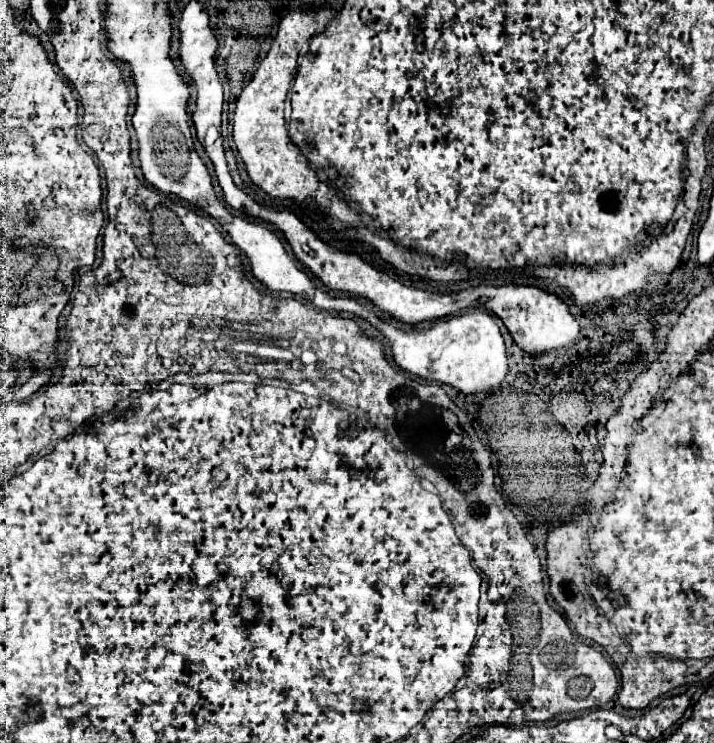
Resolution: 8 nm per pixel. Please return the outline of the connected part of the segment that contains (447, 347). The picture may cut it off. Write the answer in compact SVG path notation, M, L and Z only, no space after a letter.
M327 295L325 307L337 309L337 311L349 311L349 313L365 319L385 339L389 339L395 363L403 371L409 371L423 379L441 381L463 393L481 393L481 391L499 389L507 375L505 343L503 343L497 323L485 309L473 309L469 313L451 317L447 321L439 321L427 331L403 331L395 325L381 321L375 313L369 313L361 303L357 303L355 299L349 299L349 297L335 299L335 297Z

